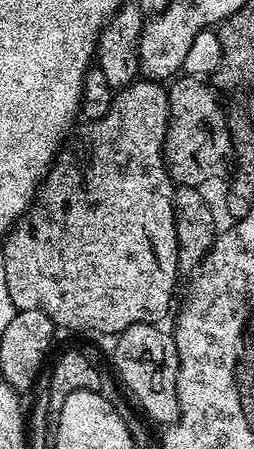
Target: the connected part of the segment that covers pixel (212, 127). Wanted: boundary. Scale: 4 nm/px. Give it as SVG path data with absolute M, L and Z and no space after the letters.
M180 76L167 87L167 92L170 100L170 120L168 121L168 131L164 137L164 160L168 167L168 175L172 177L173 183L176 186L204 188L207 182L222 177L224 173L225 177L230 170L232 145L228 131L229 115L224 114L223 108L220 107L217 91L207 81Z

